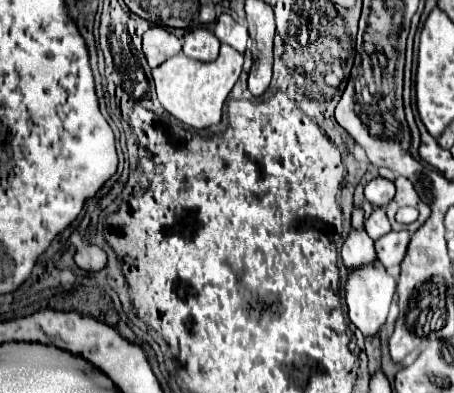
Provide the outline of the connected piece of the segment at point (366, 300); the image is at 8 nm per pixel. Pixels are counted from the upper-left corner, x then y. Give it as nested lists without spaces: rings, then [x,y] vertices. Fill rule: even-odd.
[[[381,262],[379,270],[371,270],[363,282],[359,282],[359,278],[351,278],[349,274],[345,302],[349,306],[351,322],[365,338],[377,336],[381,326],[387,322],[395,286],[395,280],[385,272]]]

